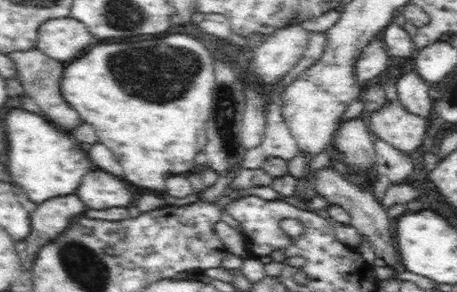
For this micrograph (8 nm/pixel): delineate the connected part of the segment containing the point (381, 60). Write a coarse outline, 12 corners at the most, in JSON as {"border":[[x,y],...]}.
{"border":[[374,40],[357,57],[354,77],[363,84],[383,76],[386,46]]}

